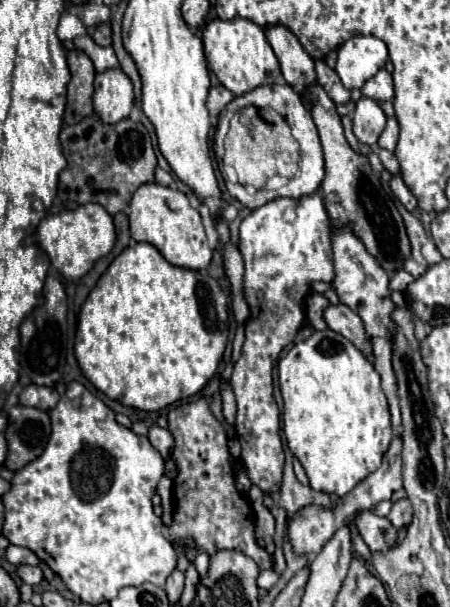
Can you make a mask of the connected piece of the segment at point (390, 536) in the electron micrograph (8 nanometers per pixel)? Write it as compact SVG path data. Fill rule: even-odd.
M362 511L356 517L356 527L370 551L386 553L396 545L398 529L386 517L378 517L372 511Z

